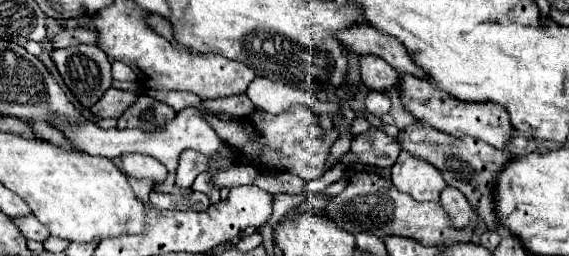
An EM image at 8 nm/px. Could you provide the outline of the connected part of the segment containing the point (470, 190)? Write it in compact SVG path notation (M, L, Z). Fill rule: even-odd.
M415 123L415 125L401 129L397 135L397 141L403 151L413 153L413 157L419 157L419 159L431 163L435 169L439 169L443 173L445 183L459 189L467 197L469 205L473 207L475 213L479 213L479 219L487 225L489 231L499 229L497 217L493 213L491 189L493 189L493 181L495 181L497 173L513 157L511 153L499 151L499 149L487 145L485 141L479 141L473 137L463 137L463 139L451 137L451 135L441 133L441 131L433 129L431 125L423 125L423 123Z

